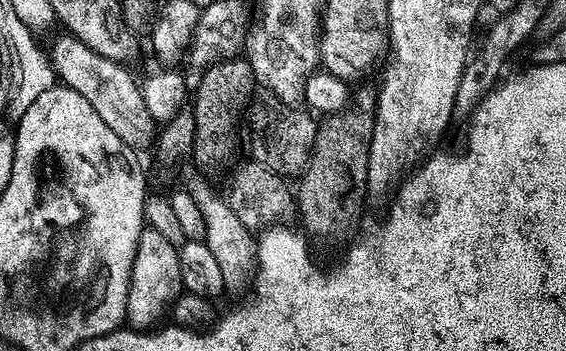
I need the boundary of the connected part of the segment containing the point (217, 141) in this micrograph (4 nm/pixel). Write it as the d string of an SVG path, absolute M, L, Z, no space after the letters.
M244 56L228 57L219 63L209 65L200 74L201 82L197 85L197 94L192 94L191 106L195 115L197 130L192 160L213 165L216 161L225 161L233 153L233 104L237 97L249 93L255 88L251 63Z

